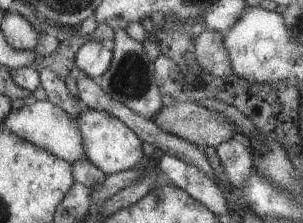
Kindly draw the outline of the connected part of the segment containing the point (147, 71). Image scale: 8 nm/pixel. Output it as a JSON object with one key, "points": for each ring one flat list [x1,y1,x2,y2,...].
{"points":[[117,30,114,32,115,46,113,46,113,62,109,66,109,70,101,77,97,77,94,82,103,88,111,98,121,102,135,114,153,120,153,116,157,118,163,110,163,102,161,92,157,84,155,84,153,62,149,60,144,47,141,43,129,37,125,30]]}

